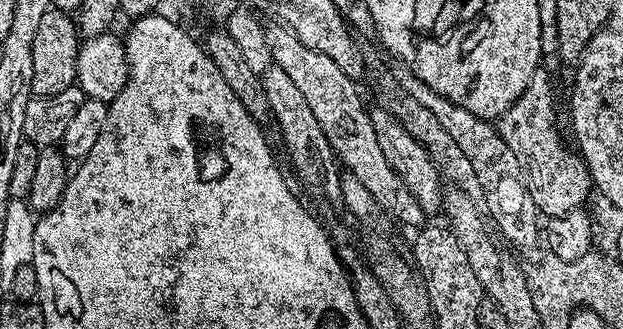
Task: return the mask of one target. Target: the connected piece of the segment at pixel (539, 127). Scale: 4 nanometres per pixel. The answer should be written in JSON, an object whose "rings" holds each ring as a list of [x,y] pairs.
{"rings":[[[541,69],[534,73],[522,97],[518,97],[518,101],[500,116],[498,130],[502,141],[506,141],[506,145],[514,149],[514,157],[518,157],[537,212],[544,217],[555,217],[583,208],[588,199],[588,190],[591,192],[594,184],[583,158],[576,153],[571,155],[564,148],[564,143],[556,132],[555,121],[544,120],[544,115],[552,115],[556,111],[556,101],[551,96],[552,83],[548,80],[546,71]]]}

